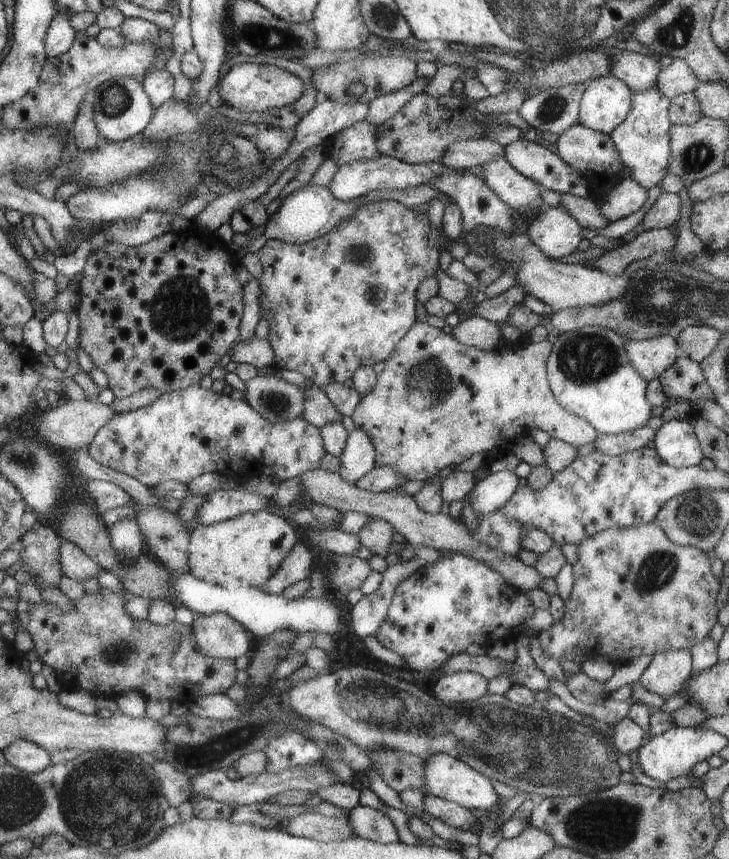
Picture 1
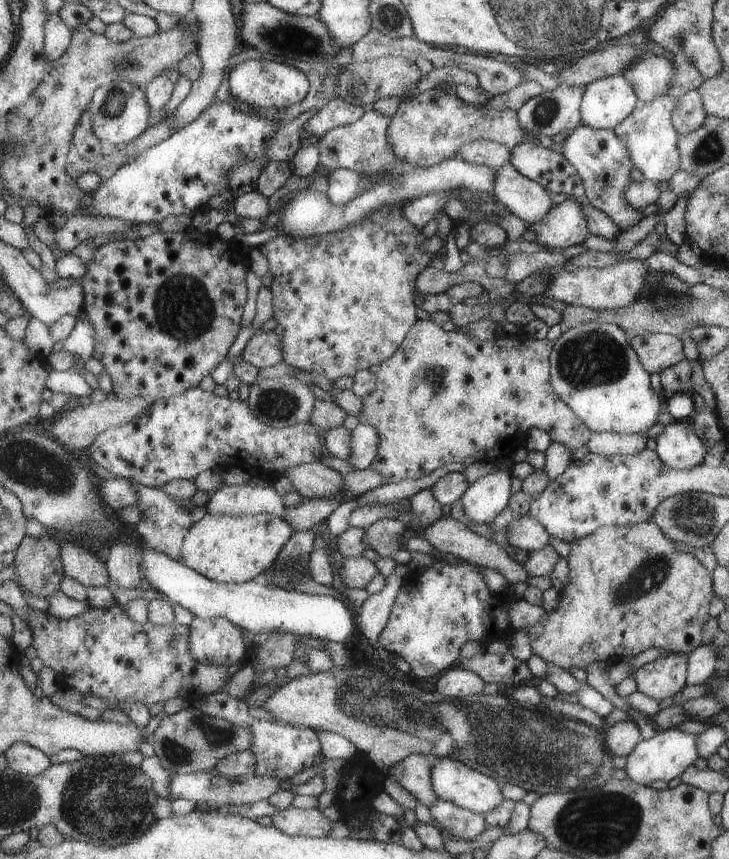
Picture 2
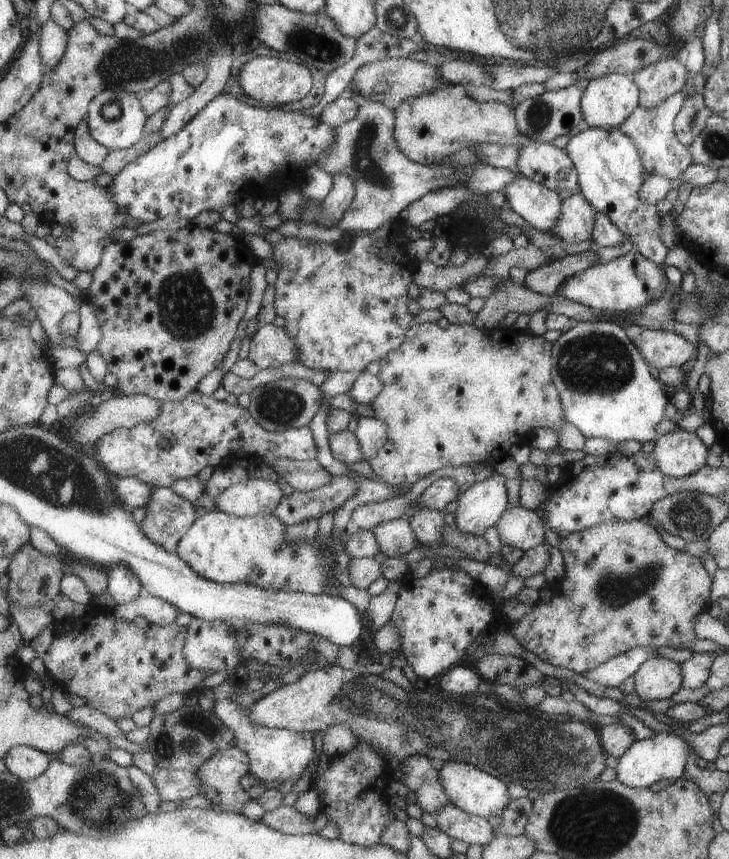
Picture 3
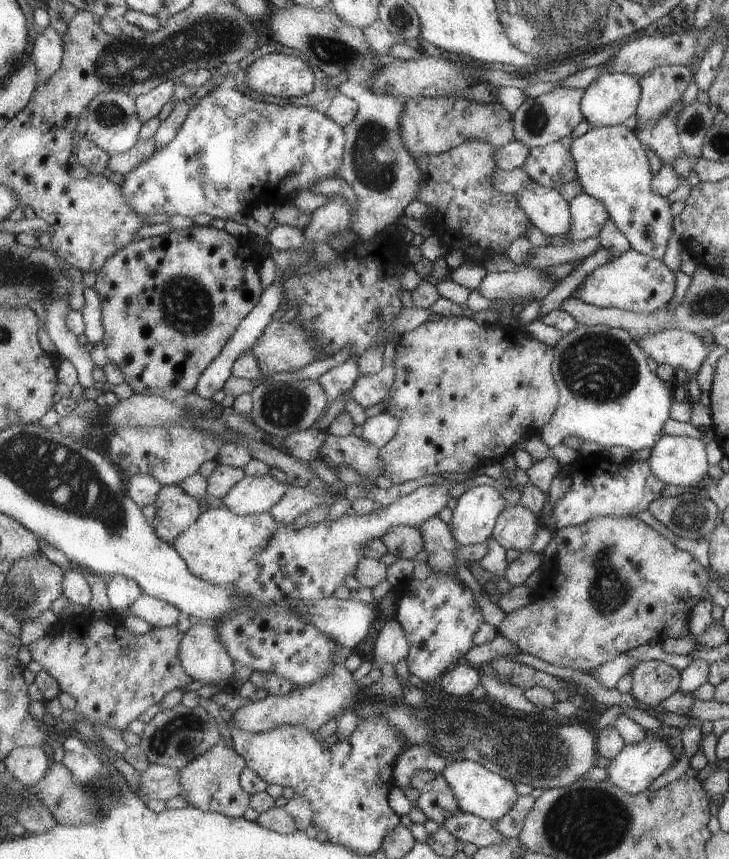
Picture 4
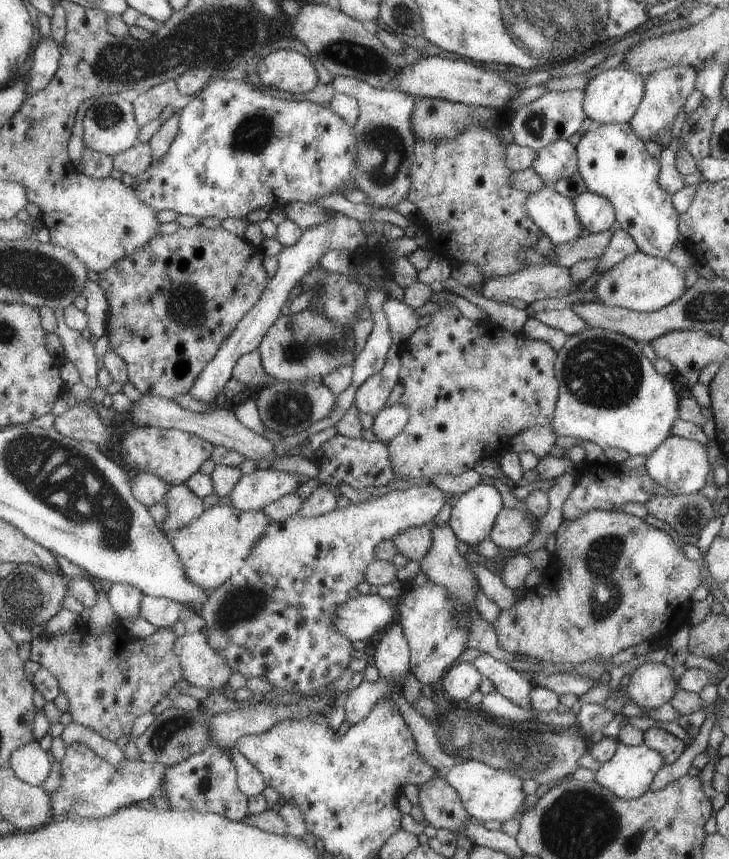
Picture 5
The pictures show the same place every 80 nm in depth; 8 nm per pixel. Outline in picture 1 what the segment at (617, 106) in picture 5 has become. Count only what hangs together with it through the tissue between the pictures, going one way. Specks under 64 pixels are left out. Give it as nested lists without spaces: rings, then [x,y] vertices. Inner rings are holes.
[[[611,74],[587,83],[578,106],[577,122],[589,130],[608,135],[626,118],[633,92]]]

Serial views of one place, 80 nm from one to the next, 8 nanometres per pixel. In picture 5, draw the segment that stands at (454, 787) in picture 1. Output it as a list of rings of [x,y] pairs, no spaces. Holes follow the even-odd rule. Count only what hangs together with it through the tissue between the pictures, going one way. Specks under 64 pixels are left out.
[[[469,758],[446,770],[445,777],[461,795],[465,808],[472,818],[479,819],[482,823],[489,820],[497,820],[500,823],[512,816],[521,816],[527,808],[523,804],[523,799],[527,796],[521,790],[523,780],[509,771],[495,769],[474,758]]]

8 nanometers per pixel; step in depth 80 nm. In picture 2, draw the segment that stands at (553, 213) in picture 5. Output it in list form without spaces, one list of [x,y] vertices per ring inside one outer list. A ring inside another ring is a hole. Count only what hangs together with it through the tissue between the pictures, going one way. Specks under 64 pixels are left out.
[[[511,163],[502,164],[491,170],[496,173],[491,194],[527,226],[540,221],[553,208],[550,191],[526,175],[519,174]]]

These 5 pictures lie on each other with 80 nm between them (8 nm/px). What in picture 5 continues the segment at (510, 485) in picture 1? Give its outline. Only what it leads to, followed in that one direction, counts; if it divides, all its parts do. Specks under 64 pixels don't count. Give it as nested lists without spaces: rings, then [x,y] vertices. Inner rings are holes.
[[[479,483],[460,495],[448,524],[459,540],[470,546],[477,545],[487,540],[501,509],[501,497],[495,487]]]

